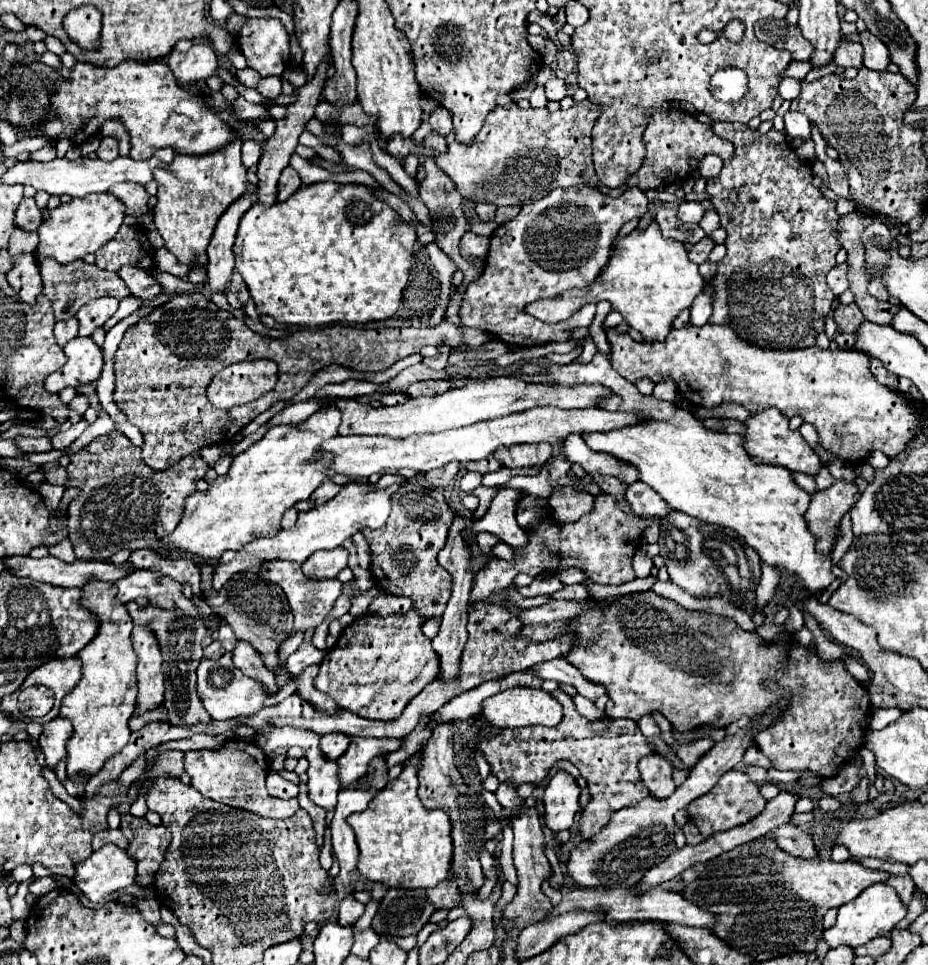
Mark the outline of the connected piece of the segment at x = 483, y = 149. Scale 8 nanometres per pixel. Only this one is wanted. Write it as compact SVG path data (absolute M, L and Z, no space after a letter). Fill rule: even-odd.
M592 101L574 103L568 111L550 113L548 109L520 109L516 103L502 107L496 105L488 117L480 133L474 137L472 143L452 141L446 153L438 153L428 149L424 143L414 143L412 137L404 139L400 135L392 135L386 141L386 153L396 159L406 159L412 155L434 157L436 165L454 181L458 193L478 203L492 203L496 207L502 205L516 205L524 207L546 197L556 187L570 187L578 183L596 185L602 193L610 197L618 197L624 187L608 189L596 177L594 163L592 163L592 143L590 131L600 115L600 107Z

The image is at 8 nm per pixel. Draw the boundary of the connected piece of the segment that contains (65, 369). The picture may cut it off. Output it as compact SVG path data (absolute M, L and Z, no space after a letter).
M76 337L64 345L68 361L52 375L46 377L46 391L58 393L64 387L78 387L96 383L104 365L102 351L92 339Z

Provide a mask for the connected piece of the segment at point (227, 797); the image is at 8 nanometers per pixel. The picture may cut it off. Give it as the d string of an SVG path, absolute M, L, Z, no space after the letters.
M232 739L214 751L186 751L184 769L192 777L192 787L198 789L206 799L230 805L234 809L244 809L270 819L286 819L300 809L298 799L282 801L268 795L264 785L268 775L268 759L264 751L250 741Z

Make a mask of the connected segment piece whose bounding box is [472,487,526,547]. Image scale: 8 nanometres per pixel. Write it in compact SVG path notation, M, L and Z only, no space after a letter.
M500 489L498 495L494 497L490 511L474 521L472 533L480 533L480 531L490 531L494 535L500 537L500 541L512 545L512 547L524 547L526 545L526 533L524 529L516 523L516 503L526 495L526 491L522 489Z

